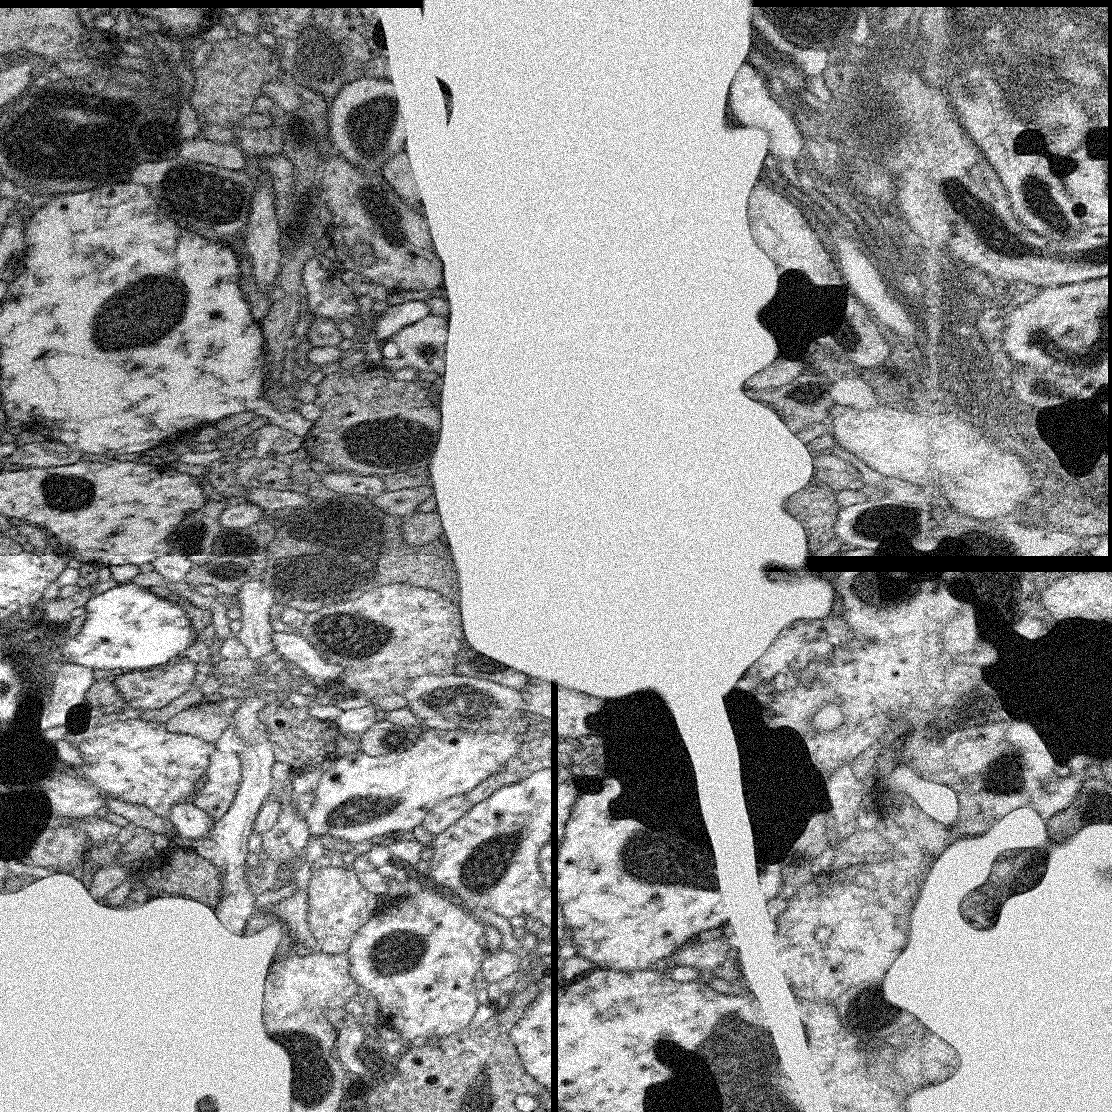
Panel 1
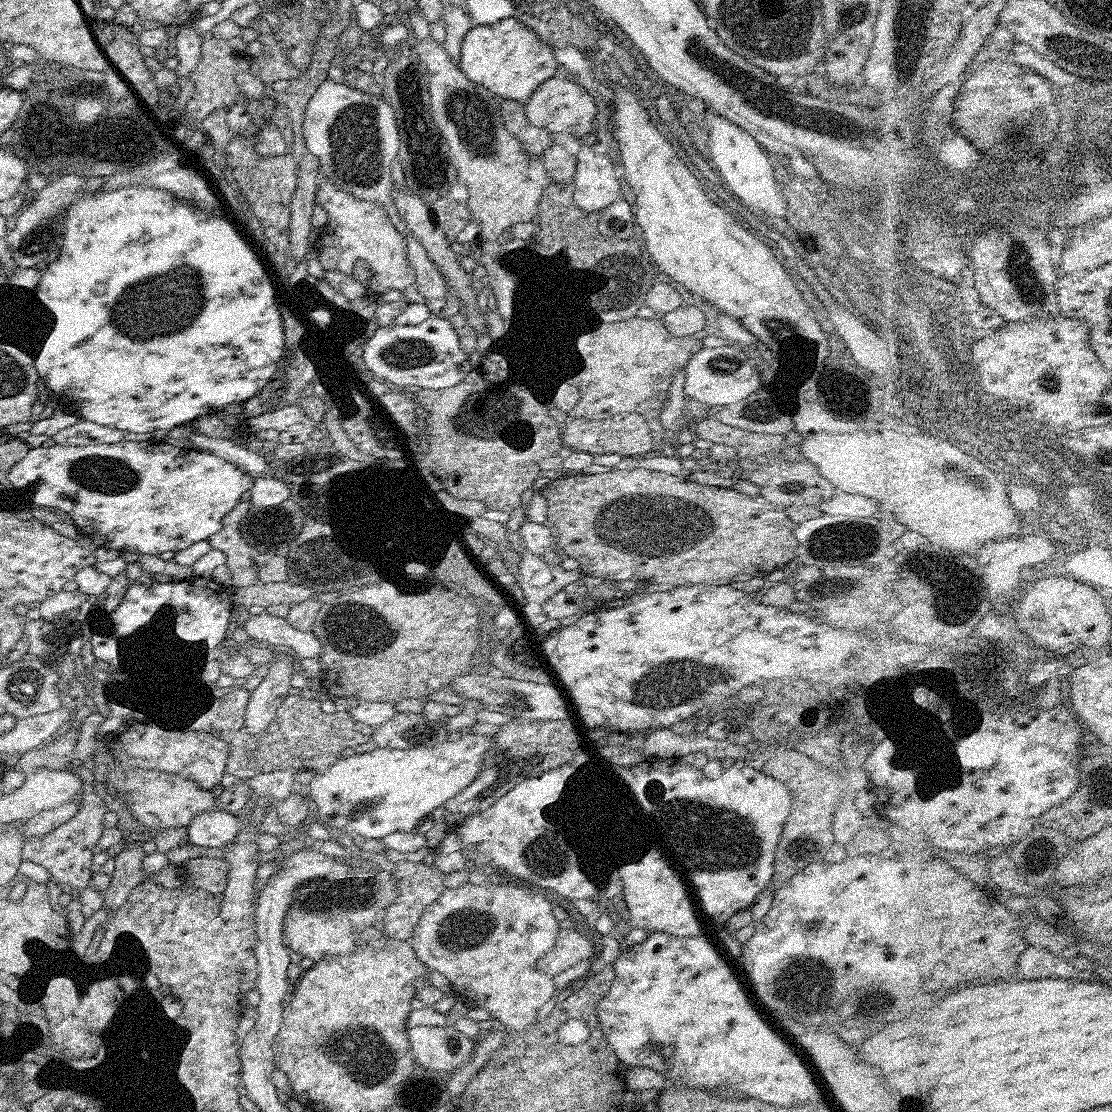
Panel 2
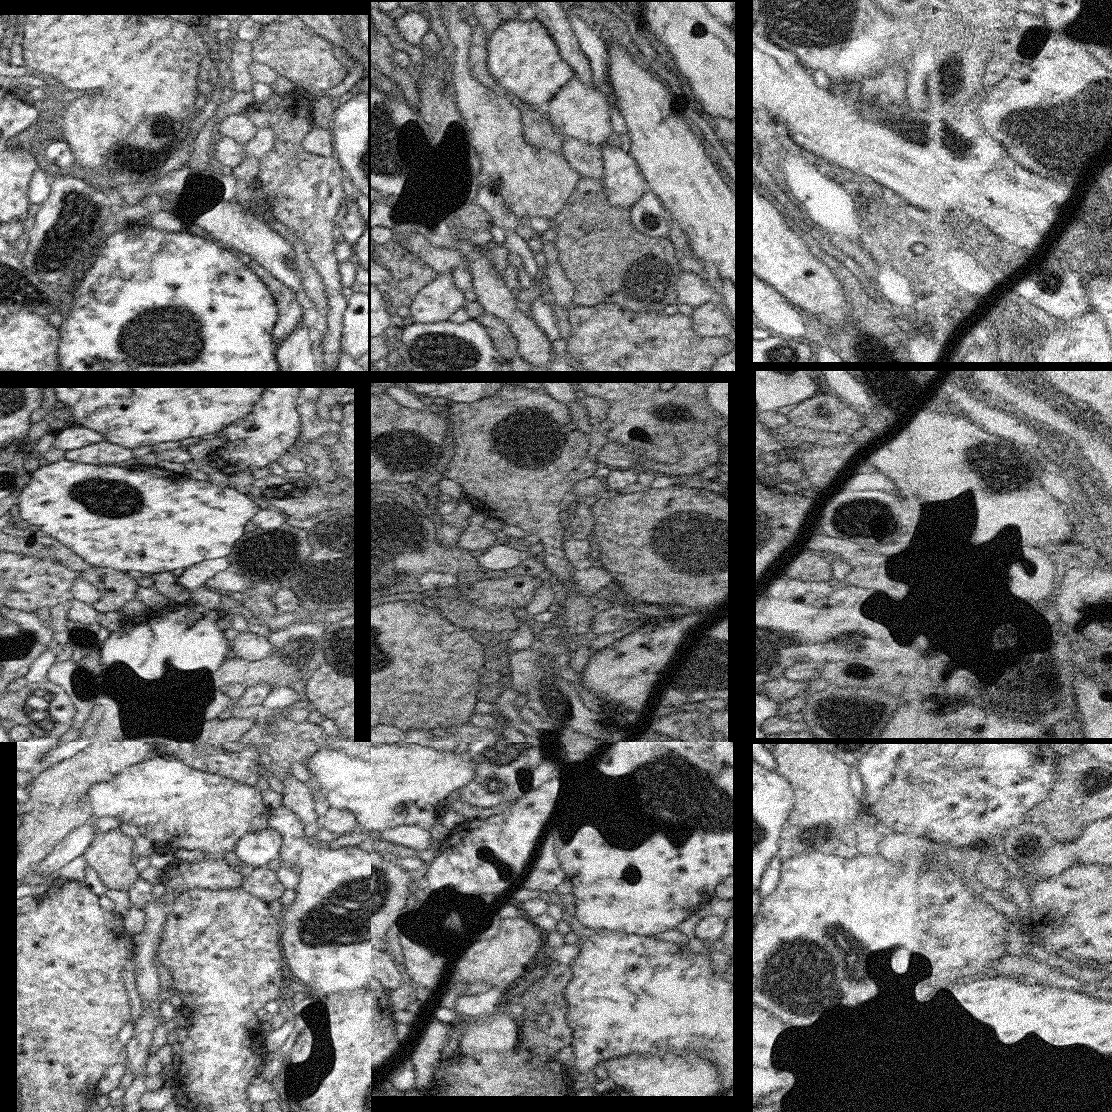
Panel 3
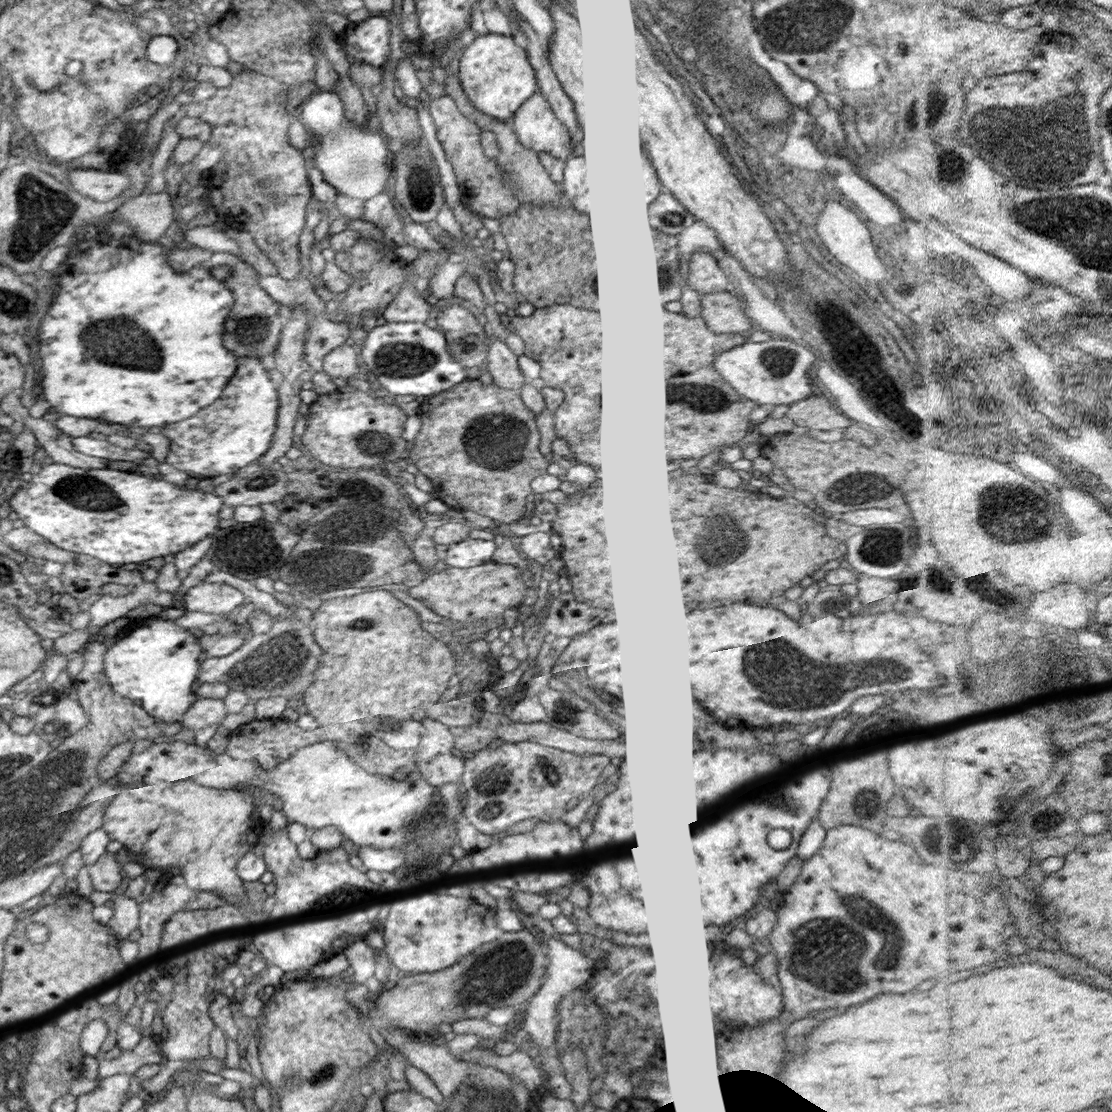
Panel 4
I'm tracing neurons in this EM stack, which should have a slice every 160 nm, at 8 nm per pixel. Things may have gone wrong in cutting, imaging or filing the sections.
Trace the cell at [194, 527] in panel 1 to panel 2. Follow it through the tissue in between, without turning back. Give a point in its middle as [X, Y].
[239, 557]

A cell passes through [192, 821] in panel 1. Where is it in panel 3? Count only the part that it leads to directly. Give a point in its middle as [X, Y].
[257, 848]

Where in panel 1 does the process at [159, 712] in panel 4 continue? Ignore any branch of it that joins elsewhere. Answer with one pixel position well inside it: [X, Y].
[127, 629]

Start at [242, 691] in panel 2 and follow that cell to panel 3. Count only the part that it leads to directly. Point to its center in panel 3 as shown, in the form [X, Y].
[58, 802]

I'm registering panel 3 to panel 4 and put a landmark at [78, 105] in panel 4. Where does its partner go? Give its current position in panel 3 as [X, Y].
[115, 111]

